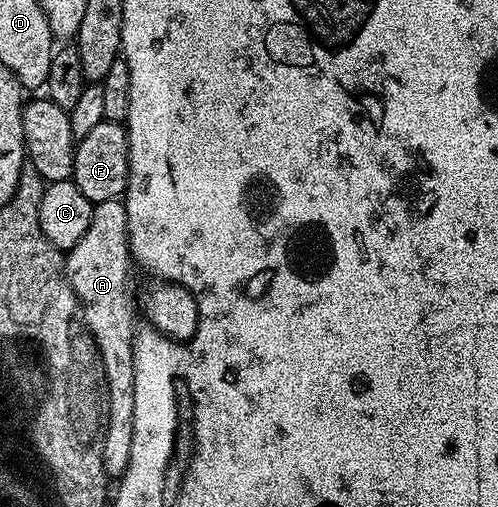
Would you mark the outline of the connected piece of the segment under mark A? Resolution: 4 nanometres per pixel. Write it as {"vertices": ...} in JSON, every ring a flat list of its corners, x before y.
{"vertices":[[121,198,115,200,103,200,96,203,91,216,91,225,87,228,87,232,83,236,83,240,79,240,79,244,75,244,75,248,71,248,64,255,65,259,65,279,71,284,71,288,75,292,78,303,83,307,83,321,93,336,93,343,96,344,97,350,101,354,103,360,103,368,105,369,105,379,107,380,107,388,109,389,109,423,105,426,105,439,103,440,103,468,106,475,110,479,120,479,125,473,125,469,129,467,131,460,131,436,133,435,133,421,135,420,135,376,133,375,133,339,135,337,135,329,133,330,133,306,129,303,129,262,131,266,131,251,129,249,129,229,127,228,127,212,125,204]]}

